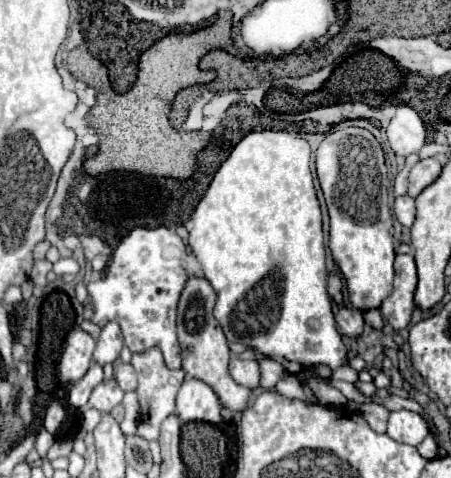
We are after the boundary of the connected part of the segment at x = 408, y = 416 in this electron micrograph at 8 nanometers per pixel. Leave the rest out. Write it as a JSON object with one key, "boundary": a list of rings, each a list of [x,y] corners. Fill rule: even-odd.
{"boundary":[[[398,410],[390,414],[388,420],[388,436],[400,444],[418,446],[428,436],[428,424],[410,410]]]}

